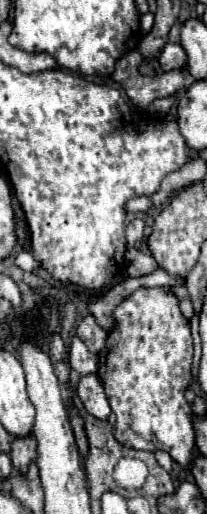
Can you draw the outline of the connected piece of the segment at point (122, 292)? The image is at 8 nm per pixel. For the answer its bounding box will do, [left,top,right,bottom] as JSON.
[90,268,162,332]

